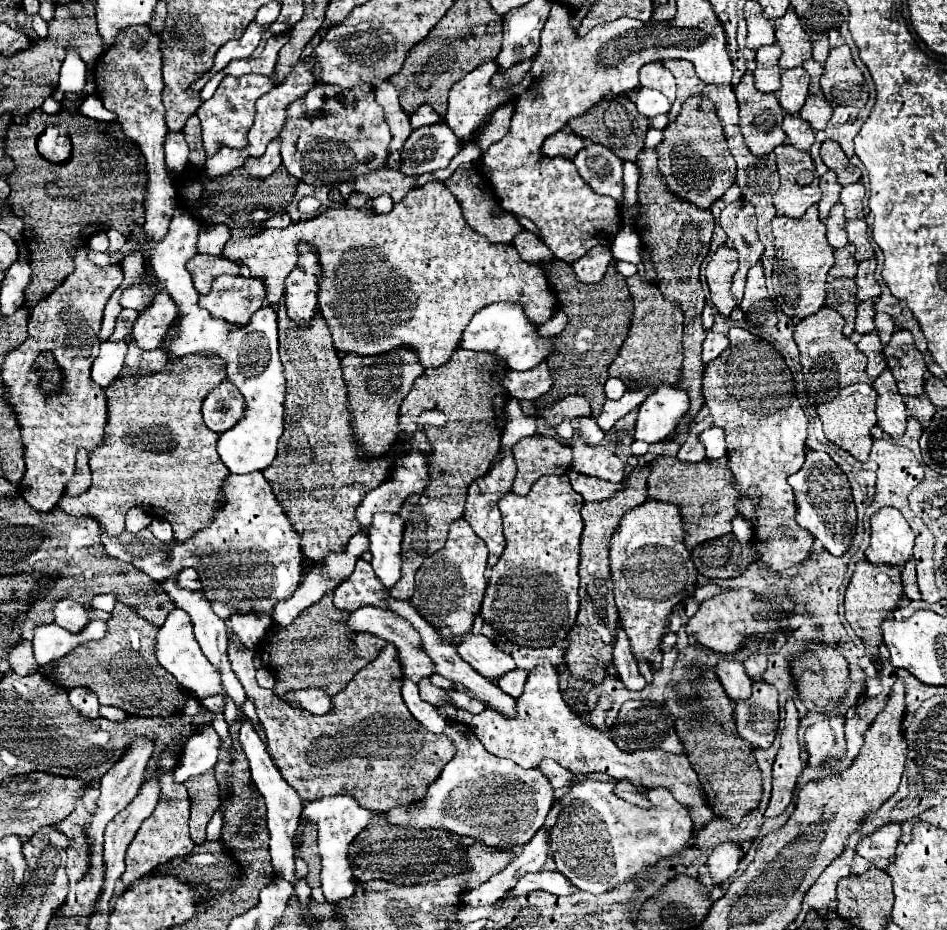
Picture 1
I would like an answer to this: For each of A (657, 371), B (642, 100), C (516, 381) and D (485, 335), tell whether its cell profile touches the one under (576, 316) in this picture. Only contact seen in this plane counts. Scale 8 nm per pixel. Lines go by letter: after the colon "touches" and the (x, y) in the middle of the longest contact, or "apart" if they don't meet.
A: touches (628, 328)
B: apart
C: touches (551, 381)
D: touches (555, 348)

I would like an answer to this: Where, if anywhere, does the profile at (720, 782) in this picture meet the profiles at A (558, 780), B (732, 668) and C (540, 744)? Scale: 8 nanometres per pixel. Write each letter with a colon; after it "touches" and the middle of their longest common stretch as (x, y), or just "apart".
A: apart
B: touches (723, 687)
C: touches (700, 784)

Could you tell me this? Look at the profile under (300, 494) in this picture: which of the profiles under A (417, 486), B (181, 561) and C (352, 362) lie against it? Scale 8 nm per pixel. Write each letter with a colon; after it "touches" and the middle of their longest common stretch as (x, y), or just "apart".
A: touches (364, 498)
B: touches (285, 514)
C: touches (352, 414)

